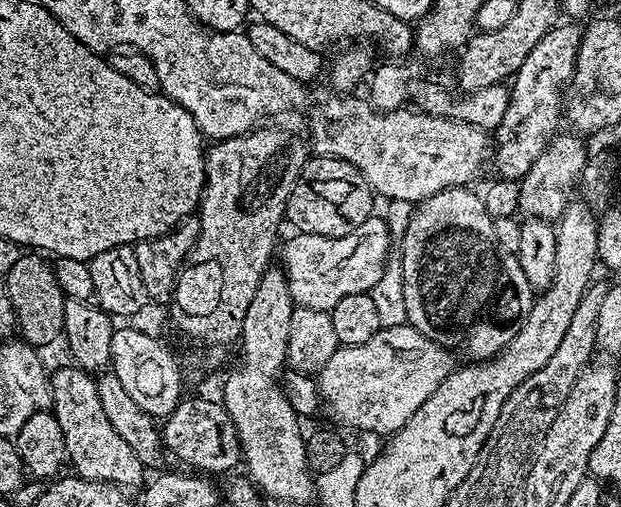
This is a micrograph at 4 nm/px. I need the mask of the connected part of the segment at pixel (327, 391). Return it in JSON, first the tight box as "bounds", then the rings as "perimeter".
{"bounds":[316,323,455,433],"perimeter":[[[408,323],[381,328],[367,343],[340,346],[316,378],[324,408],[353,429],[398,433],[407,419],[435,395],[439,383],[453,373],[455,362],[449,352]]]}

